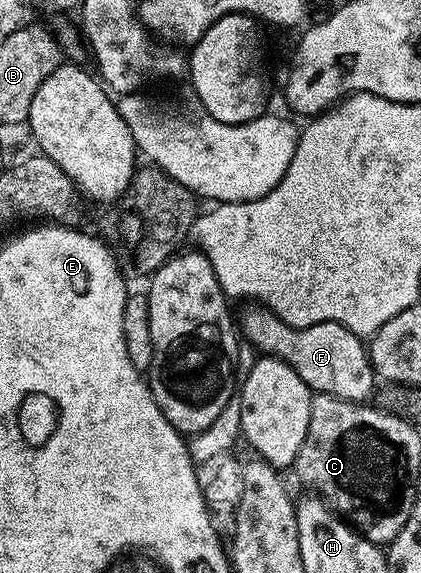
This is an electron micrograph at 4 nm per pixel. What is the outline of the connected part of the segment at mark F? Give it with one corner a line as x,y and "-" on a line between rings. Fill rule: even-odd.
257,304
252,308
254,310
247,311
239,318
239,330
244,341
246,338
255,349
261,350
257,352
286,362
316,393
333,394
336,398
350,400
368,399
365,397
375,383
373,365
369,363
366,343
355,332
351,332
351,328
324,322
296,330
264,306

